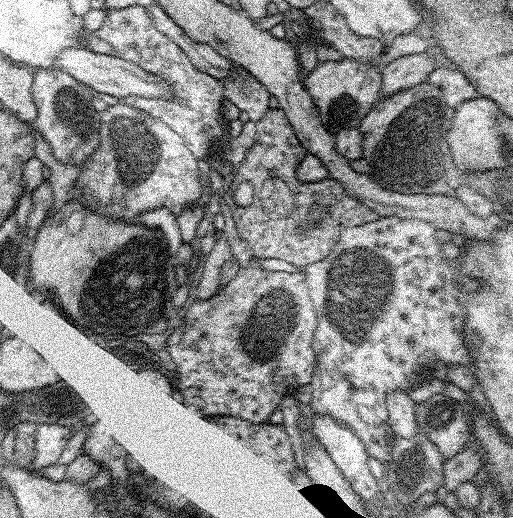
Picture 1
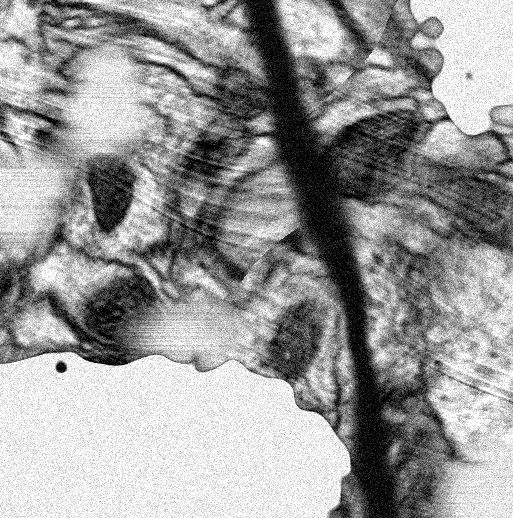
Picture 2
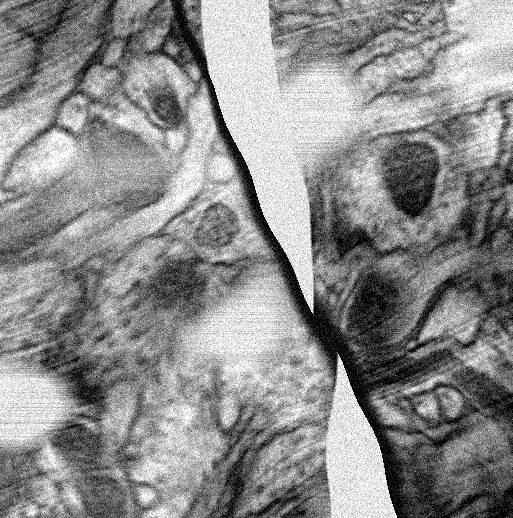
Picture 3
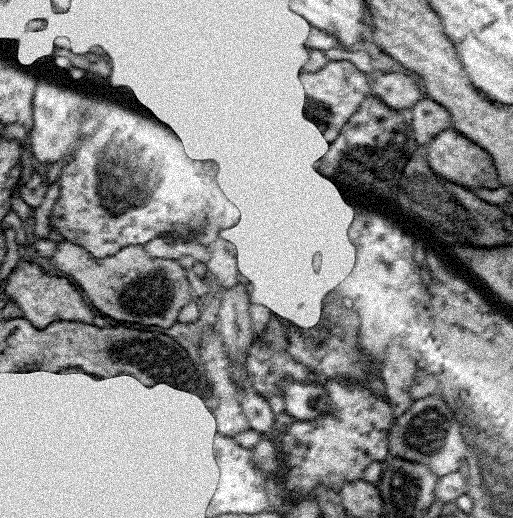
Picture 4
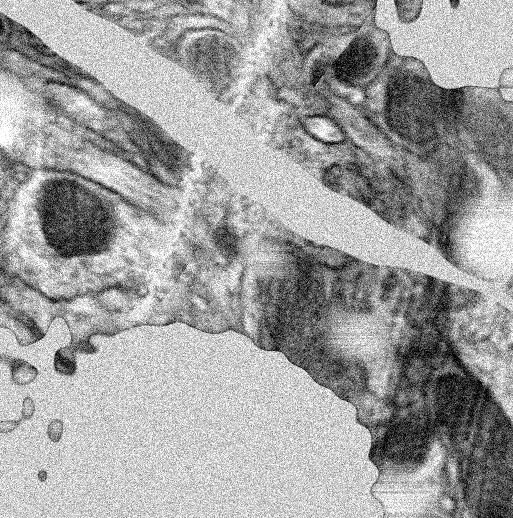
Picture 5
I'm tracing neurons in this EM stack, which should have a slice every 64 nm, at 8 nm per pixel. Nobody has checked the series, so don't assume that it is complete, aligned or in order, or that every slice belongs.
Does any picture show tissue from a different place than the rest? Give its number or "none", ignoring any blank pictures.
none

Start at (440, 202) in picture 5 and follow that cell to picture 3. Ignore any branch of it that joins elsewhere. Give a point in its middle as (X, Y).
(77, 231)

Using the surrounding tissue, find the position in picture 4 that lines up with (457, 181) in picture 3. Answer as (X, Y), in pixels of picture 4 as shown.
(72, 185)

